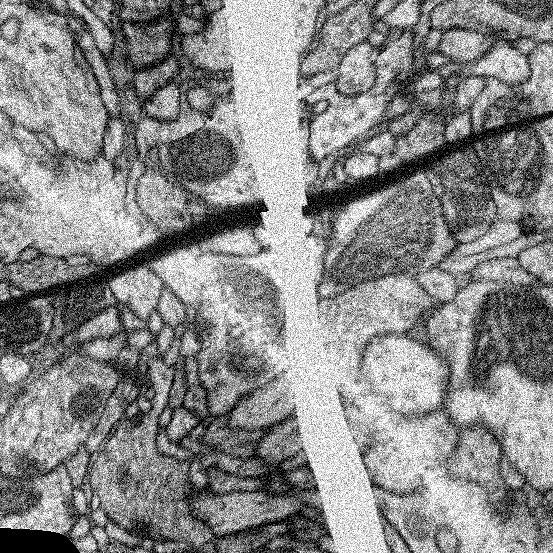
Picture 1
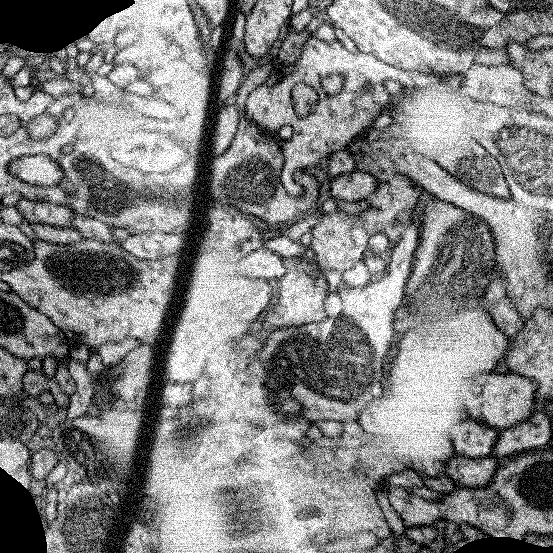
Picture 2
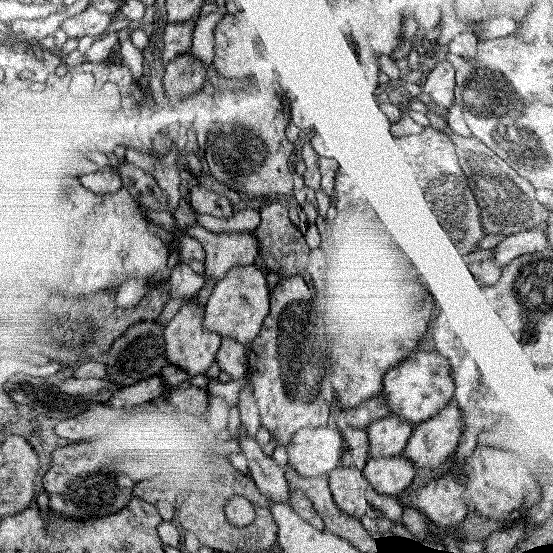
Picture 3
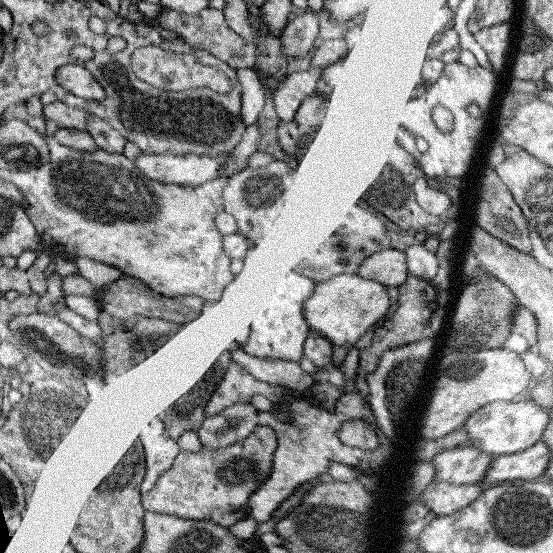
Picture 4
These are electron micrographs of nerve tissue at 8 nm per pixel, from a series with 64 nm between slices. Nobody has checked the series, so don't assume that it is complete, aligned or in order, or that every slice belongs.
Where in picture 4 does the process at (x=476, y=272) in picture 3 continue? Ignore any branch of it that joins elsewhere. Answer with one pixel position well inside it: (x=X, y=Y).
(x=537, y=365)

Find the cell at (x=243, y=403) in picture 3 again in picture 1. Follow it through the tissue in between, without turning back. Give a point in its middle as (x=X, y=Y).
(x=190, y=344)

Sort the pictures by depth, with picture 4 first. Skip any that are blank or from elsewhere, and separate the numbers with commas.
4, 2, 1, 3

